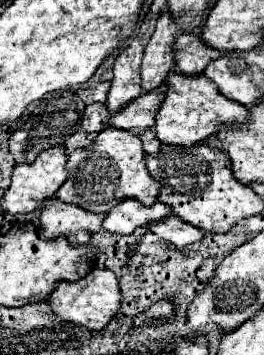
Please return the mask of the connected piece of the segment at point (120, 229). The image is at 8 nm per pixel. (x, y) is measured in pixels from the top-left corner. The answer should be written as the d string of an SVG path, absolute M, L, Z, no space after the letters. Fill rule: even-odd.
M121 200L101 222L105 232L131 234L139 226L147 226L153 220L163 220L169 216L169 206L157 202L155 206L141 206L137 200Z

